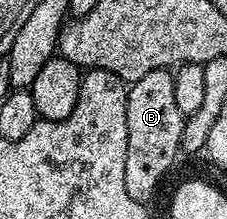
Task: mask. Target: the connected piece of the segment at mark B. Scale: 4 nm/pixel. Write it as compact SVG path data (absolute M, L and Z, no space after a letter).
M152 69L143 75L143 79L132 82L128 86L127 95L127 167L123 171L123 180L127 183L127 195L131 199L142 203L149 200L157 193L161 180L169 173L177 153L182 152L181 136L185 126L186 114L179 111L175 103L175 87L173 86L173 73L169 69Z

